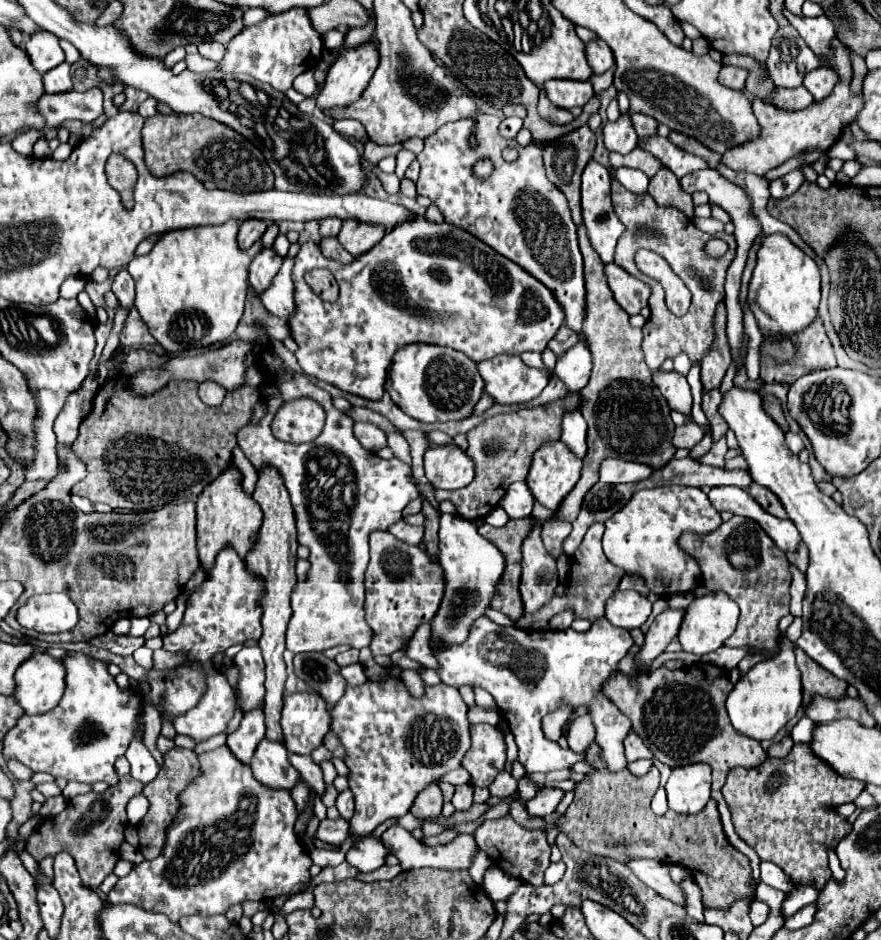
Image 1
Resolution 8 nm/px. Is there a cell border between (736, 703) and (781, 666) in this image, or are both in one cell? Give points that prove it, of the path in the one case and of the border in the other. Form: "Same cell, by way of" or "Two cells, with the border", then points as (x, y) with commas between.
Same cell, by way of (743, 706)

